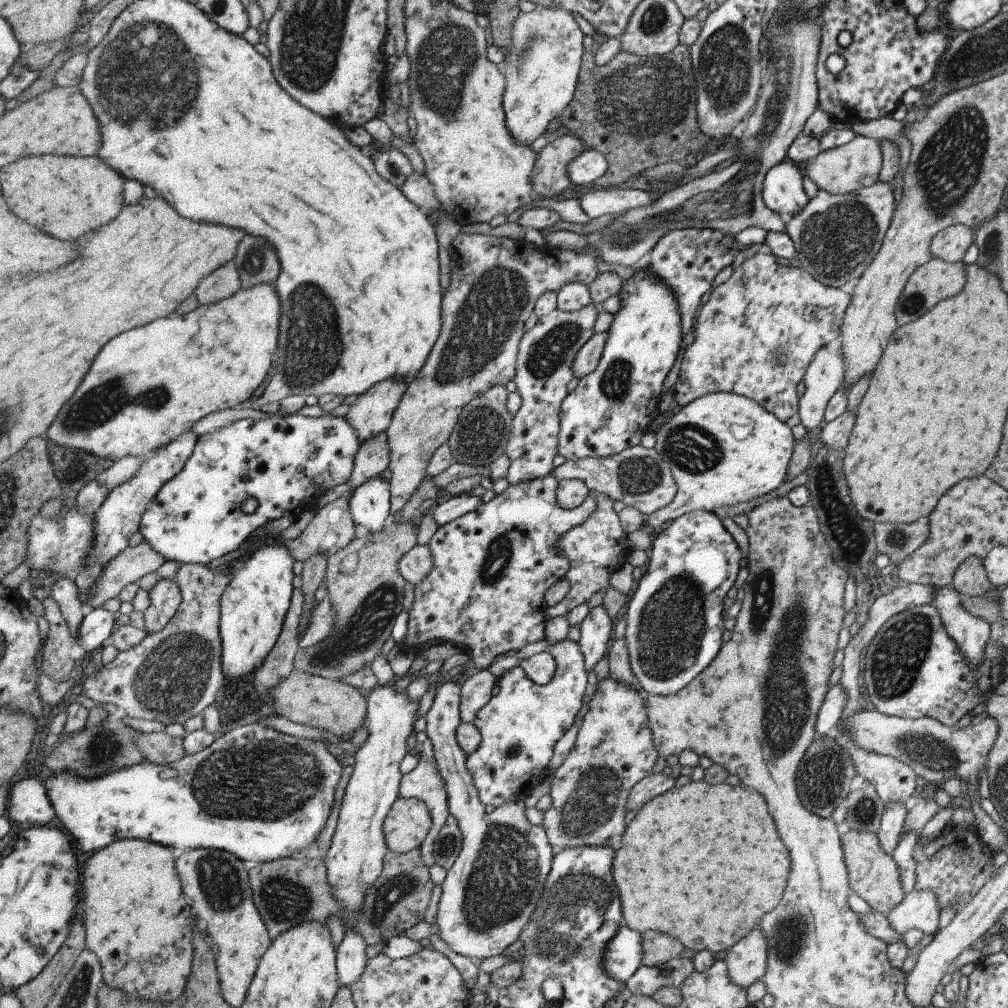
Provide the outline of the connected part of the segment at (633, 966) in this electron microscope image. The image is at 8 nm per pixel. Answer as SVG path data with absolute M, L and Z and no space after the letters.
M623 924L619 934L609 942L603 962L611 978L628 982L643 966L643 958L643 934Z

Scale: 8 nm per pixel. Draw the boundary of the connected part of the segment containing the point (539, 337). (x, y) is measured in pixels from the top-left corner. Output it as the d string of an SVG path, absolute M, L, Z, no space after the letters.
M593 302L579 311L555 310L550 316L539 319L523 336L517 373L514 374L522 405L514 416L509 444L505 448L507 458L511 461L506 476L509 485L545 478L555 468L553 460L559 455L562 406L570 394L567 388L575 374L573 365L583 346L594 338L595 322L597 306Z

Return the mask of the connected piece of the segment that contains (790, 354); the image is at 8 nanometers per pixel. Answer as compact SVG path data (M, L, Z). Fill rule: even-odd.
M764 247L751 253L723 284L710 290L707 302L696 315L695 339L686 346L680 377L673 387L679 406L685 407L707 394L727 392L755 400L781 422L797 414L797 384L802 381L813 354L839 336L843 312L851 298L839 287L816 282L794 263L780 265L776 257Z

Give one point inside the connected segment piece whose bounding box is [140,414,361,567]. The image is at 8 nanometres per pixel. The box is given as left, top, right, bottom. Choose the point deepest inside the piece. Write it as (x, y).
(288, 463)

